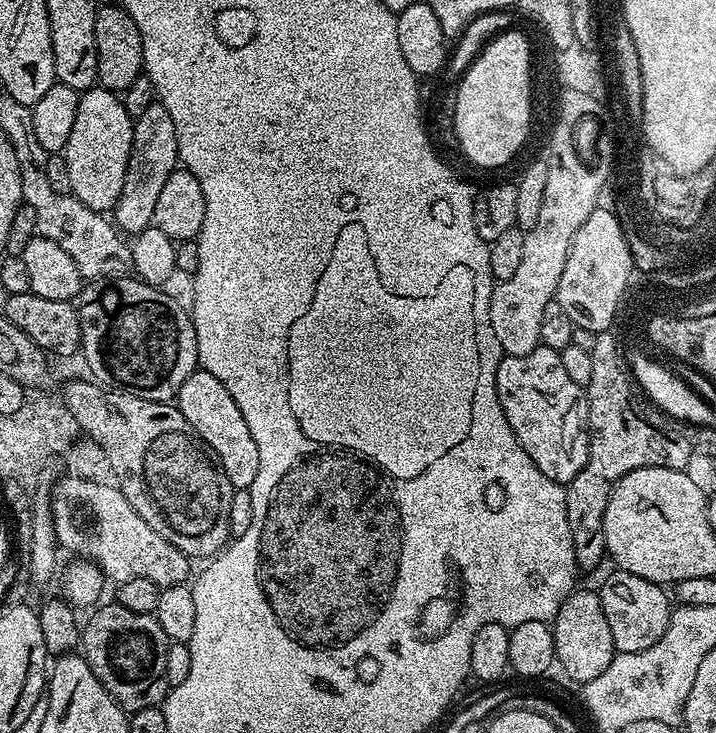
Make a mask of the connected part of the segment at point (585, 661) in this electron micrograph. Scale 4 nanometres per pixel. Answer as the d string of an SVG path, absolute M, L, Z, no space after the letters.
M583 586L577 587L570 595L561 599L560 608L550 621L554 650L556 651L555 663L572 680L577 680L577 685L583 686L602 674L617 654L614 646L614 637L610 635L610 625L606 623L606 614L602 614L602 602L599 591Z

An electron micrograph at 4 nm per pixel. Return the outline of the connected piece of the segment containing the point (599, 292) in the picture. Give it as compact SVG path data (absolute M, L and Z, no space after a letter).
M598 206L582 222L574 234L570 250L566 254L566 266L562 266L562 278L558 278L556 301L578 328L603 328L612 320L612 308L616 308L621 289L630 286L628 280L634 273L632 251L624 237L622 226L611 207Z

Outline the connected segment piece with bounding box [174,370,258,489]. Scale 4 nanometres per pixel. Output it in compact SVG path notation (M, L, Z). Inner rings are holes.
M197 370L182 382L174 403L182 418L186 418L186 422L190 422L193 430L203 438L204 445L215 456L233 489L249 488L254 482L254 474L258 474L258 446L250 434L250 426L246 426L246 418L242 418L242 410L238 410L238 402L230 398L230 390L226 390L214 374Z

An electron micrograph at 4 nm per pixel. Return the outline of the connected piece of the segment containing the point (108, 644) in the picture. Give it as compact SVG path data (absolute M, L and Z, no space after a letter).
M115 602L103 604L91 613L93 616L88 621L83 621L79 647L82 649L84 661L88 663L90 670L94 670L98 682L106 686L108 693L120 703L125 712L133 714L146 707L163 705L164 698L170 691L166 678L166 650L170 641L166 630L158 626L155 615L134 614L134 610L126 610L126 606Z

